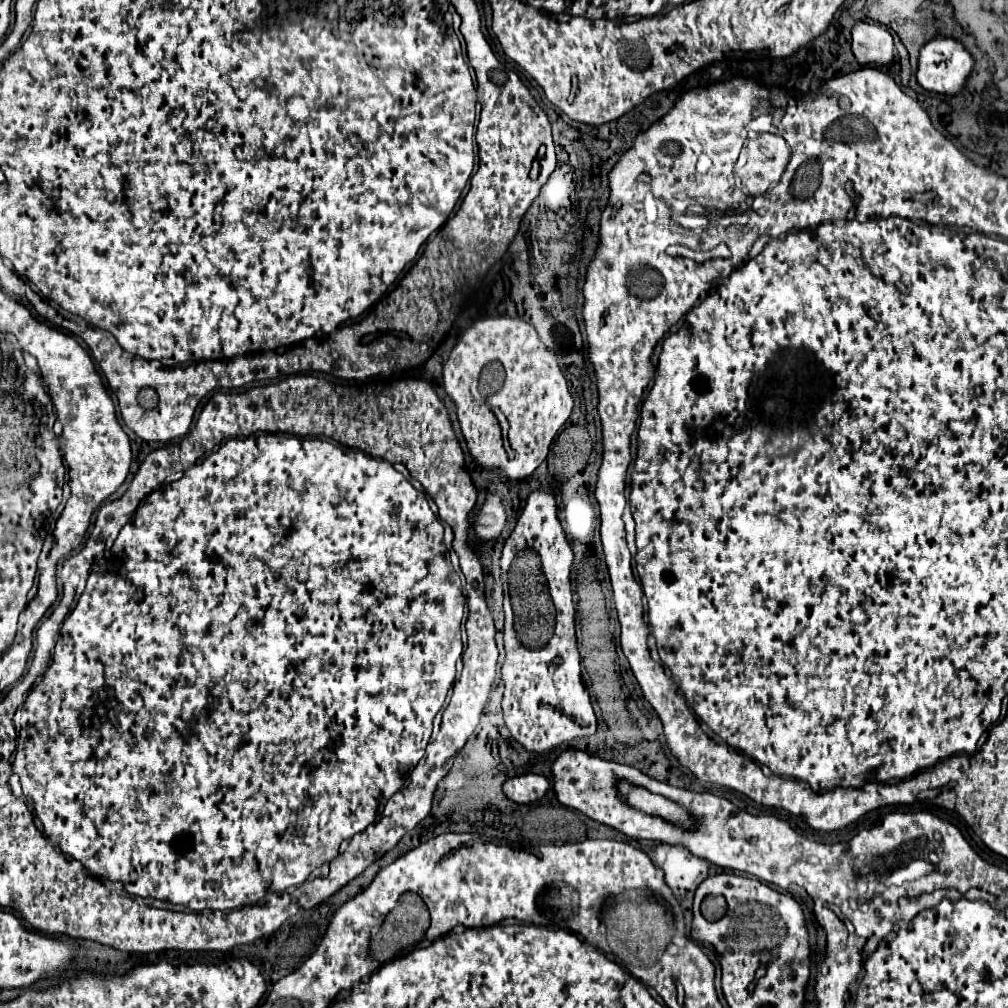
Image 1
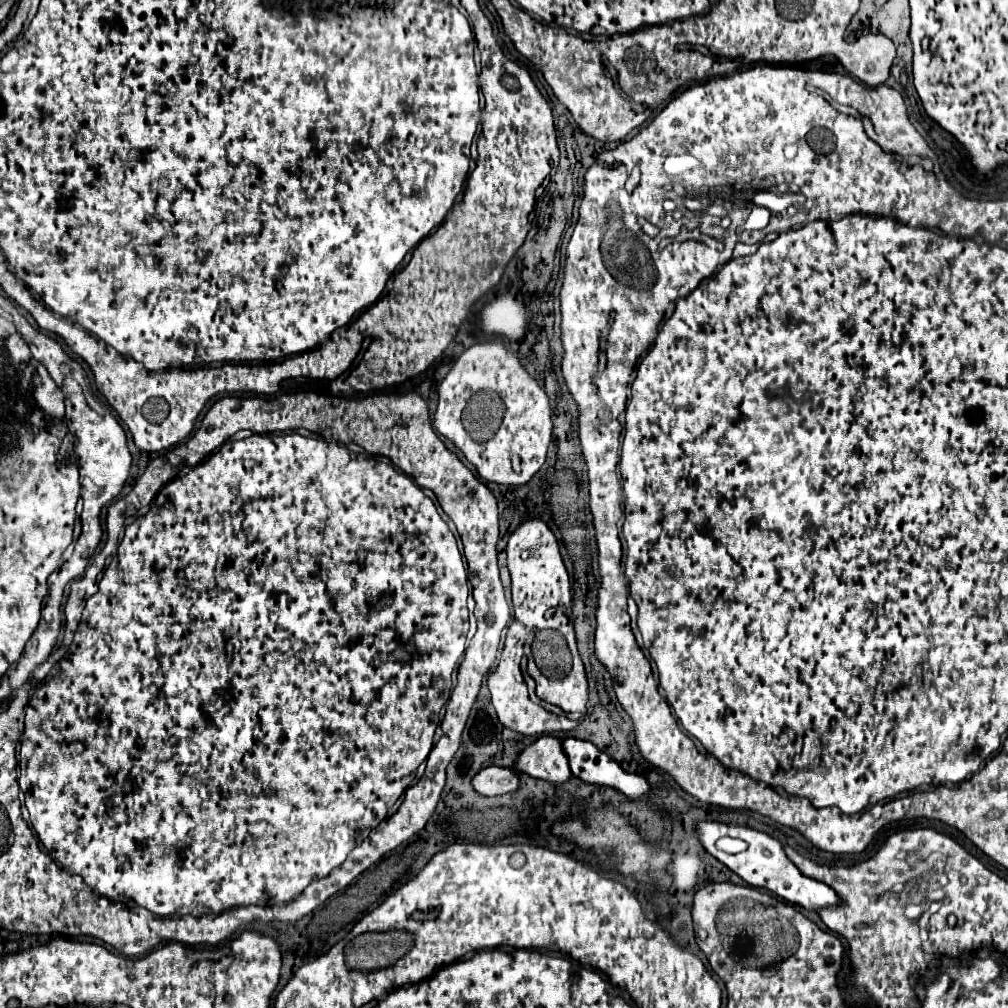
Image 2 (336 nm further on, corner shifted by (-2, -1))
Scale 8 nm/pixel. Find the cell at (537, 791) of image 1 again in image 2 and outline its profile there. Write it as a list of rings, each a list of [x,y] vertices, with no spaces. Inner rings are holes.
[[[487,766],[473,778],[473,788],[483,796],[501,796],[519,790],[521,782],[515,770]]]

